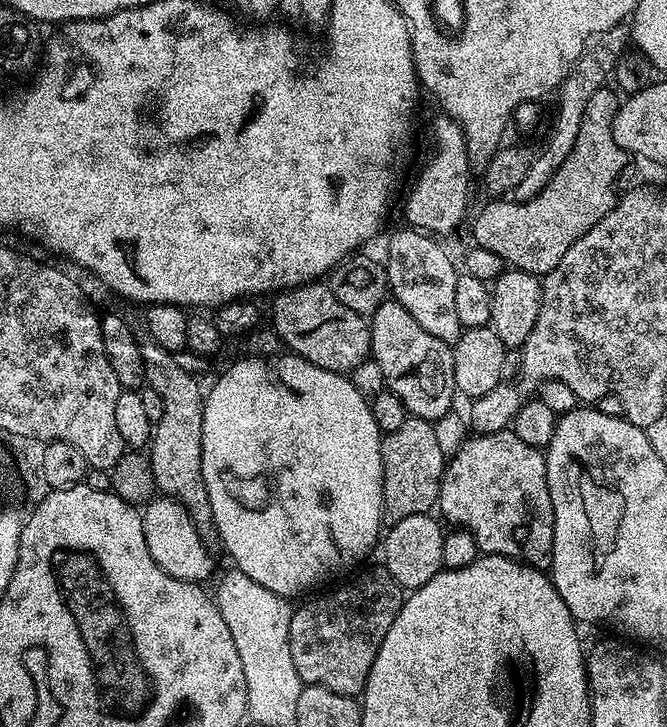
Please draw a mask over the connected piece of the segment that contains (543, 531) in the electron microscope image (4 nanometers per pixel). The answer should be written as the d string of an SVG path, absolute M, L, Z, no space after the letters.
M512 430L481 432L469 435L462 446L445 463L438 512L460 530L467 530L480 547L490 556L508 556L531 568L548 570L552 567L554 546L554 506L550 502L550 486L546 482L545 453L534 445L522 442Z

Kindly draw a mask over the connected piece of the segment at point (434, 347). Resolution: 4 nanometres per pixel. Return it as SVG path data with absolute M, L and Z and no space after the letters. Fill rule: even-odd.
M395 298L386 299L380 303L378 310L370 317L370 327L372 329L371 359L376 360L382 369L385 389L398 394L398 398L402 398L402 406L406 406L409 416L434 422L442 418L442 414L453 411L452 399L457 399L458 393L454 382L454 358L450 344L439 341L429 331L424 330L414 315L410 314Z

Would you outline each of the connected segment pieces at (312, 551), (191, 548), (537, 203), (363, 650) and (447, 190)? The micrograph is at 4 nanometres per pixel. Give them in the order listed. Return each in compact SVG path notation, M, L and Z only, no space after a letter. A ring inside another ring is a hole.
M283 354L283 355L280 355L280 356L274 356L274 357L262 357L262 356L256 356L256 355L249 355L249 356L248 356L248 357L247 357L247 358L245 358L245 359L246 359L246 360L240 360L240 361L238 361L238 362L237 362L237 364L232 364L232 365L230 365L230 366L229 366L229 368L228 368L228 369L226 369L226 370L225 370L225 372L224 372L224 373L222 373L222 374L221 374L221 376L220 376L220 377L218 377L218 378L217 378L217 380L216 380L216 381L214 381L214 382L213 382L213 384L212 384L212 389L211 389L211 388L210 388L210 387L209 387L209 388L208 388L208 389L207 389L207 392L206 392L206 395L205 395L205 398L204 398L204 417L203 417L203 418L202 418L202 478L203 478L203 479L204 479L204 481L205 481L205 482L206 482L206 494L210 494L210 510L211 510L211 511L212 511L212 522L213 522L213 525L214 525L214 532L215 532L215 535L217 535L217 534L218 534L218 535L220 535L220 540L221 540L221 542L222 542L222 543L224 543L224 548L225 548L225 550L226 550L226 551L228 551L228 556L229 556L229 558L230 558L230 559L232 559L232 561L231 561L231 563L232 563L232 564L233 564L233 565L235 565L235 567L237 567L237 568L240 568L240 569L241 569L241 570L242 570L242 574L246 574L246 575L247 575L247 576L249 576L249 577L250 577L250 578L254 578L254 582L258 582L258 586L266 586L266 590L274 590L274 594L278 594L278 595L279 595L279 596L282 596L282 597L285 597L285 598L293 598L293 597L292 597L292 596L300 596L300 595L301 595L301 596L300 596L300 597L303 597L303 596L304 596L304 595L305 595L305 594L308 594L308 593L304 593L304 594L303 594L303 592L308 592L308 591L310 591L310 590L311 590L311 588L316 588L316 587L318 587L318 586L319 586L319 584L320 584L320 583L322 583L322 582L323 582L323 580L324 580L324 579L326 579L326 578L327 578L327 576L328 576L328 575L332 575L332 576L340 576L340 575L342 575L342 574L343 574L343 572L344 572L344 571L346 571L346 570L347 570L347 568L352 568L352 567L354 567L354 566L355 566L355 564L356 564L356 563L358 563L358 562L359 562L359 560L364 560L364 559L366 559L366 558L367 558L367 556L368 556L368 555L370 555L370 554L371 554L371 552L372 552L372 547L374 547L374 546L375 546L375 544L376 544L376 547L377 547L377 544L378 544L378 541L379 541L379 540L380 540L380 539L381 539L381 536L382 536L382 525L383 525L383 524L384 524L384 471L383 471L383 470L382 470L382 450L381 450L381 449L380 449L380 442L381 442L381 439L382 439L382 433L381 433L381 430L380 430L380 427L379 427L379 426L378 426L378 422L374 422L374 414L373 414L373 413L372 413L372 405L371 405L371 403L370 403L370 400L369 400L369 397L366 397L366 396L363 396L363 395L362 395L362 393L361 393L361 392L359 392L359 390L358 390L358 389L356 389L356 387L355 387L355 386L354 386L354 382L353 382L353 381L352 381L352 380L351 380L351 379L350 379L350 378L349 378L349 377L348 377L348 376L347 376L347 375L344 375L344 374L341 374L341 373L338 373L338 372L331 372L331 371L330 371L330 370L322 370L322 366L314 366L314 365L313 365L313 364L311 364L311 363L310 363L310 362L309 362L309 361L308 361L308 360L304 360L304 359L303 359L303 358L301 358L301 356L298 356L298 355L295 355L295 354Z
M163 494L148 501L142 508L142 534L146 534L146 546L150 546L150 558L179 580L200 584L212 576L212 556L204 545L205 537L190 518L190 514L178 501Z
M605 86L594 90L590 103L586 105L586 114L582 114L582 126L578 126L574 150L570 150L570 158L566 158L566 162L558 166L546 190L542 190L529 200L489 199L489 204L477 214L476 221L472 224L472 236L476 239L473 240L475 247L494 250L494 254L498 254L498 258L502 258L505 265L521 268L522 271L532 272L541 278L547 276L550 270L554 270L554 266L562 262L566 250L570 250L570 246L574 246L574 242L582 238L582 234L586 234L590 226L598 226L598 222L602 222L602 218L606 218L606 214L614 210L614 206L629 187L628 179L632 176L634 160L629 152L618 146L618 142L614 142L614 118L621 103L621 97L611 87Z
M387 570L379 571L368 572L317 600L305 599L305 604L293 611L290 618L290 658L294 658L294 670L298 670L298 678L305 685L317 684L326 690L334 690L334 694L353 698L363 693L370 666L374 666L374 658L378 658L382 638L386 638L386 630L394 626L394 618L398 618L398 610L406 599L405 589L399 582Z
M441 116L432 126L434 150L416 176L416 185L404 200L404 216L413 229L423 233L446 234L463 220L470 202L472 167L468 158L467 140L463 128L448 116Z

